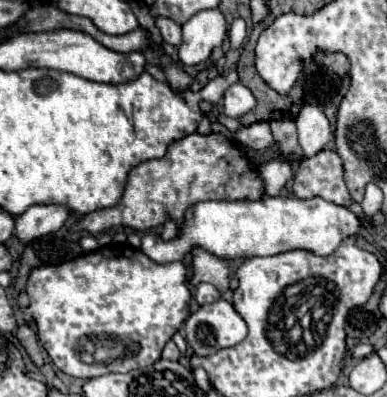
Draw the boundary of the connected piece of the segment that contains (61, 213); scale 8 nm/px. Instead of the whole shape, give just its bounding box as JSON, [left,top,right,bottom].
[16,205,68,243]

